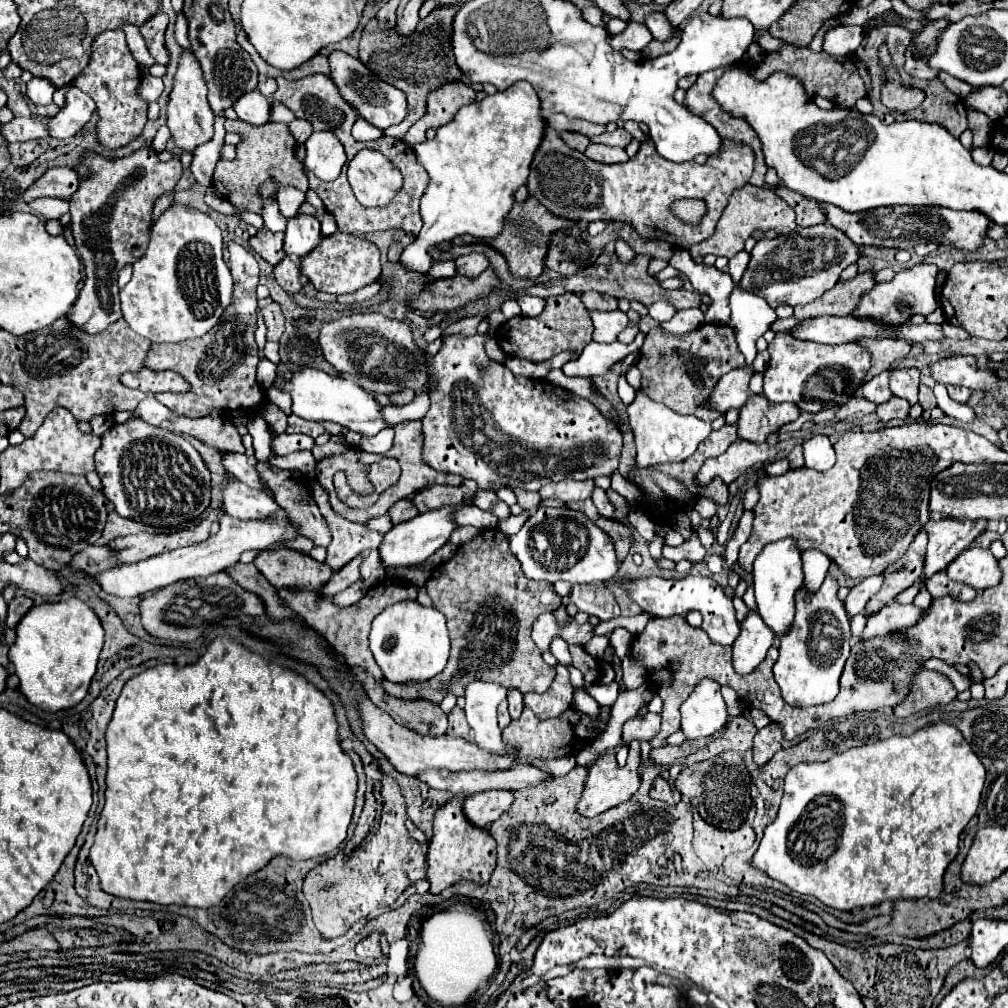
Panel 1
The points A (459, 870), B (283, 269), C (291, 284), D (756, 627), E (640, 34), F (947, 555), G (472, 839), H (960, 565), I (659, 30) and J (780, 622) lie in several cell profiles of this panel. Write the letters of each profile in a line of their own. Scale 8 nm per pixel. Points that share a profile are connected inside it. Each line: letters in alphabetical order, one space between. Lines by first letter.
A G
B C
D
E
F
H
I
J

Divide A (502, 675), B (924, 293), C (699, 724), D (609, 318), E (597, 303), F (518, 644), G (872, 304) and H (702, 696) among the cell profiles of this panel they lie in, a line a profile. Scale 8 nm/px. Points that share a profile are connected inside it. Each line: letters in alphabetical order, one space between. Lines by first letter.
A F
B G
C H
D
E

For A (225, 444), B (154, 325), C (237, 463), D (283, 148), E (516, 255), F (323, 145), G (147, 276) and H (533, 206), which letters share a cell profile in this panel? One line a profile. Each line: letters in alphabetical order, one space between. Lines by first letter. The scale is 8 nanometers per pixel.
A
B G
C
D
E H
F

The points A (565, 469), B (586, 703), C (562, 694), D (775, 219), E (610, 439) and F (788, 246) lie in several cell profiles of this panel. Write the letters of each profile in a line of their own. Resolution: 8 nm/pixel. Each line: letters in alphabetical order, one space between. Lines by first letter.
A E
B
C
D
F

